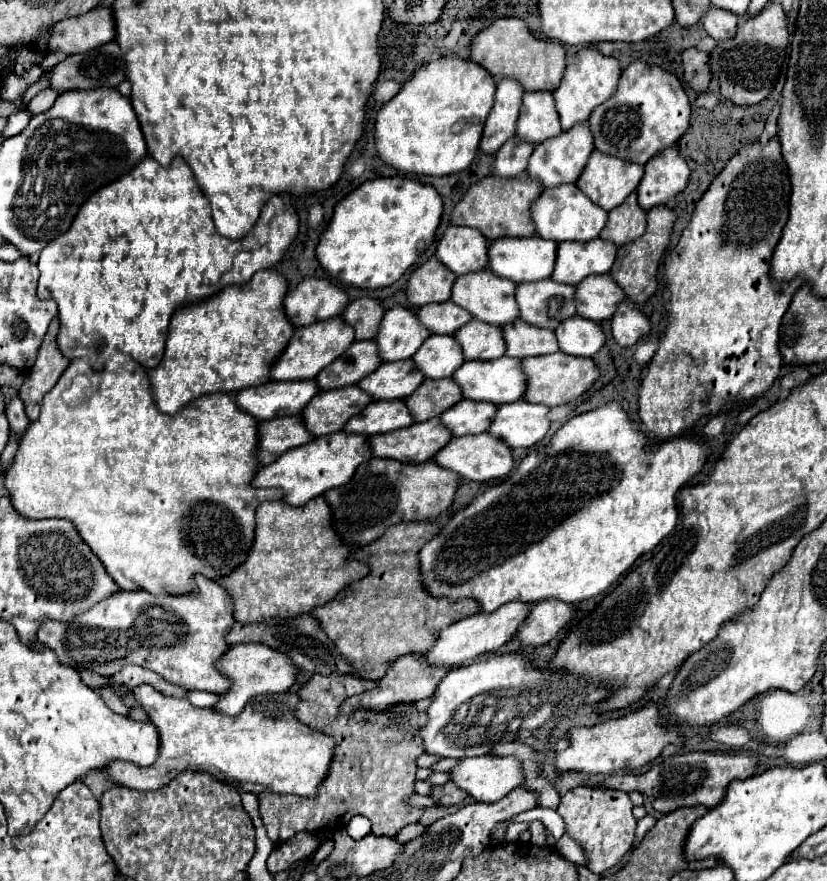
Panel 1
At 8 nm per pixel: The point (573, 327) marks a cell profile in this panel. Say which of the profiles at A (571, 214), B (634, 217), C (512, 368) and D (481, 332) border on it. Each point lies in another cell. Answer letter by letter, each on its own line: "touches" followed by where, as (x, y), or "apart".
A: apart
B: apart
C: apart
D: apart

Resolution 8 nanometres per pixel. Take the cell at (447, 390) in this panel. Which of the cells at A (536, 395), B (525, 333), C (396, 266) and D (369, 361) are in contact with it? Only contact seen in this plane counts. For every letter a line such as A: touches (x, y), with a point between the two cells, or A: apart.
A: apart
B: apart
C: apart
D: apart

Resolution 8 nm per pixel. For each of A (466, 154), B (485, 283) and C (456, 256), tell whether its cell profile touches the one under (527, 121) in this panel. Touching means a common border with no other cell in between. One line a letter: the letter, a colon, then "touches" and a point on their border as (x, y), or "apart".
A: apart
B: apart
C: apart

